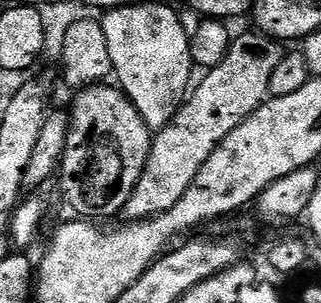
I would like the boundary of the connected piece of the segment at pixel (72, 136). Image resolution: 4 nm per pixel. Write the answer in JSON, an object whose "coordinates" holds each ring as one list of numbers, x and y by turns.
{"coordinates":[[87,86,75,95,75,104,69,107,63,162,57,172,57,184,68,205,87,221,107,221,103,219,122,212,145,169,153,138,127,96,118,86,107,86]]}

